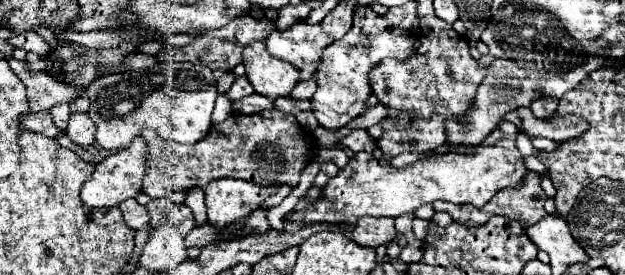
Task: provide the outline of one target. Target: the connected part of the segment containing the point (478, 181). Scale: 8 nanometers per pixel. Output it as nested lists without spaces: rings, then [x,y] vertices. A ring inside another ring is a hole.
[[[501,121],[489,135],[469,153],[443,153],[443,155],[431,155],[425,157],[413,165],[407,165],[403,169],[395,167],[383,167],[371,153],[355,153],[349,163],[333,177],[323,189],[321,203],[315,203],[313,209],[305,211],[305,219],[311,223],[344,224],[355,223],[355,219],[371,215],[371,217],[399,217],[403,213],[413,213],[423,203],[433,201],[449,201],[457,205],[473,205],[483,207],[497,191],[505,187],[517,187],[523,177],[527,175],[527,167],[523,161],[523,155],[519,153],[515,139],[517,139],[517,127],[509,121]]]

